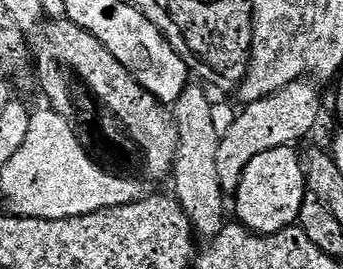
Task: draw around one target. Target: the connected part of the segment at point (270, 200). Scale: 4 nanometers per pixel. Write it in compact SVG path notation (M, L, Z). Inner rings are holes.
M294 146L274 147L249 161L249 165L243 170L239 179L239 187L233 192L235 198L235 215L240 224L256 235L275 235L278 231L284 231L298 220L301 213L303 200L308 198L307 182L303 176L303 161L300 152Z

